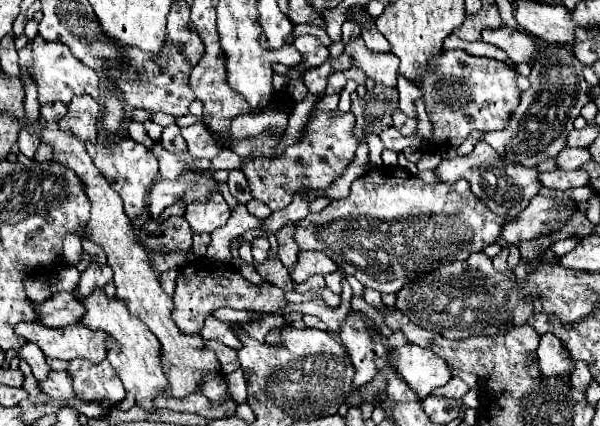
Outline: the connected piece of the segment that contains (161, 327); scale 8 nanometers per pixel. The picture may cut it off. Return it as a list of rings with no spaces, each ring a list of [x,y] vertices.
[[[37,122],[25,124],[25,126],[33,128],[41,136],[41,142],[49,142],[53,146],[55,160],[61,160],[61,164],[75,170],[85,180],[85,190],[91,200],[91,218],[89,218],[89,226],[87,226],[87,238],[107,252],[109,266],[115,274],[113,282],[117,286],[117,300],[125,302],[129,312],[133,316],[137,316],[141,322],[145,322],[147,328],[159,338],[161,354],[163,354],[163,368],[165,368],[165,376],[169,378],[171,396],[173,398],[189,396],[191,392],[197,390],[201,376],[205,372],[219,372],[221,368],[219,368],[213,352],[203,350],[201,336],[185,336],[185,334],[177,332],[177,326],[171,320],[173,300],[171,300],[171,296],[167,296],[163,292],[163,288],[159,284],[159,276],[157,276],[153,262],[151,262],[151,254],[141,246],[131,220],[123,212],[121,196],[109,186],[105,176],[93,164],[93,160],[85,152],[85,144],[81,140],[77,140],[71,132],[59,130],[57,122],[49,122],[45,128],[41,128]]]

